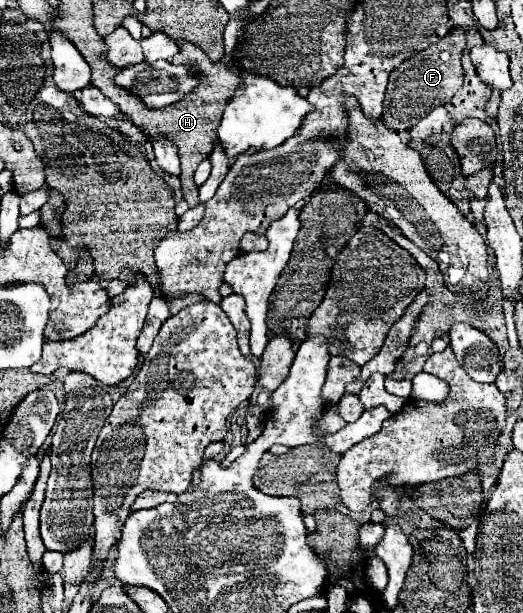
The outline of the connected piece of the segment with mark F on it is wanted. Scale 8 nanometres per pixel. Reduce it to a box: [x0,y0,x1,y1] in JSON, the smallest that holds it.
[382,27,466,131]

